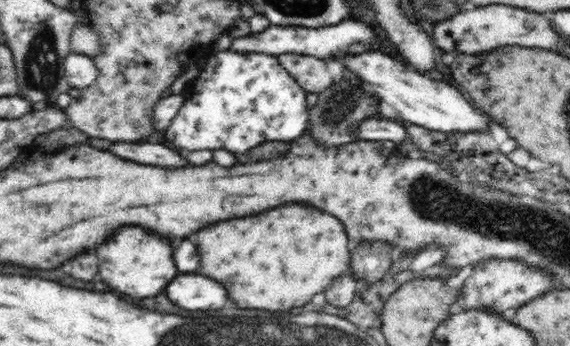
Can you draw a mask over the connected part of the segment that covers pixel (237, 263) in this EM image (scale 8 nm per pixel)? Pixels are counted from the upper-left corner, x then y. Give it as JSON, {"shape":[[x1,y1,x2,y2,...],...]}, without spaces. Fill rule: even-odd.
{"shape":[[289,204,259,216,217,222,191,236,201,256,201,274,217,280,237,308,289,310,305,306,343,274,352,274,347,234,337,218]]}

